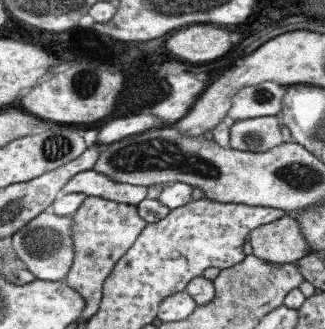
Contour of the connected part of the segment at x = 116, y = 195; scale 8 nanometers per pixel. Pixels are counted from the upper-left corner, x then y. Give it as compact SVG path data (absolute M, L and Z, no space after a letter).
M85 170L75 174L63 187L61 195L70 193L85 194L116 203L136 205L149 197L147 187L115 183L100 173Z

